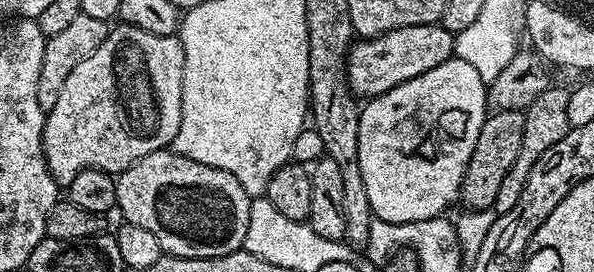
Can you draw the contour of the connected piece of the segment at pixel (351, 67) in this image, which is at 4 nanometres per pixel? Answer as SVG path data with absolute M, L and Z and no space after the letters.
M439 22L420 26L404 26L391 32L385 32L383 36L359 39L346 54L346 78L350 91L358 98L373 98L400 86L400 82L408 82L408 78L416 78L420 74L425 74L427 70L432 70L432 66L440 66L440 62L454 56L454 38L455 33L450 32Z

